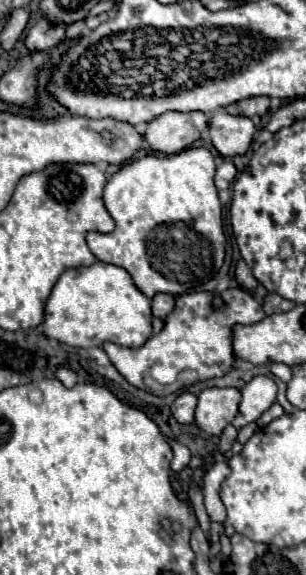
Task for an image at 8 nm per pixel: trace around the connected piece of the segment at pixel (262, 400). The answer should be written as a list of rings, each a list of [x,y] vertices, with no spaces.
[[[258,375],[240,393],[242,399],[238,411],[242,415],[236,415],[236,419],[232,421],[236,429],[254,423],[276,401],[276,383],[266,375]]]

